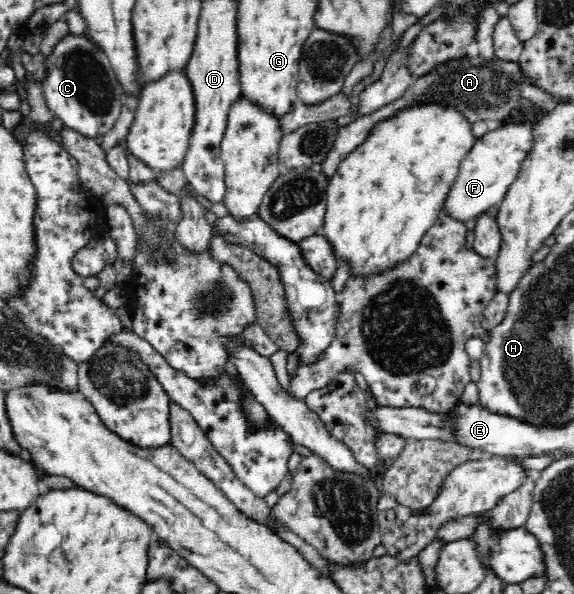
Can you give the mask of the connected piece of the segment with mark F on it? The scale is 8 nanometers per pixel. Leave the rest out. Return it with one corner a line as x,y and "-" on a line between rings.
529,124
493,126
486,135
476,140
468,155
459,163
459,171
447,193
442,211
455,221
467,223
496,205
501,205
521,169
521,161
533,147
533,127

